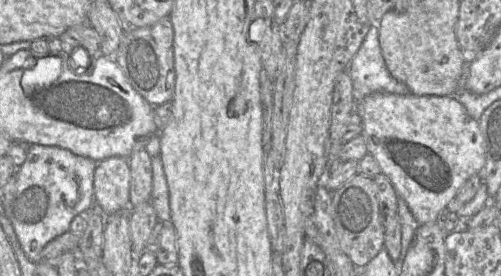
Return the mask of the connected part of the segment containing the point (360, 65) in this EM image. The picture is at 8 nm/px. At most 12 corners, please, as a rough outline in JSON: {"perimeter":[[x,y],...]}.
{"perimeter":[[371,22],[349,63],[355,110],[375,92],[411,94],[387,69]]}

